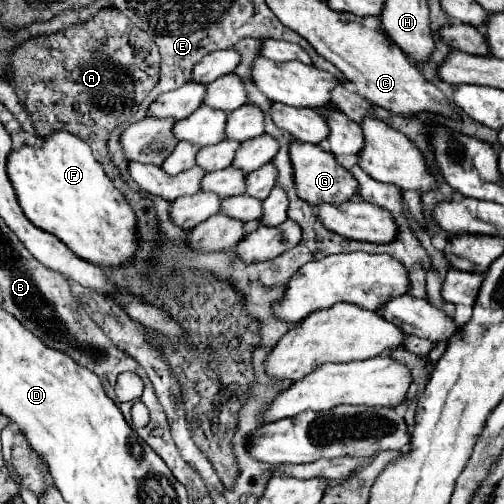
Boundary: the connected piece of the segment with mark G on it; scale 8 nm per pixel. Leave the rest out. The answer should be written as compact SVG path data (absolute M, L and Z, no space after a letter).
M293 142L291 144L291 162L295 170L295 184L297 184L297 194L303 198L307 204L317 206L317 204L333 204L339 206L343 202L349 202L353 196L359 192L359 182L355 176L343 168L331 152L325 152L321 146L313 144L303 144L303 142Z

